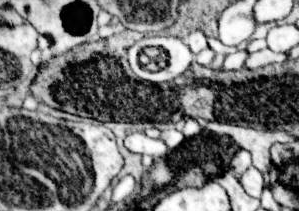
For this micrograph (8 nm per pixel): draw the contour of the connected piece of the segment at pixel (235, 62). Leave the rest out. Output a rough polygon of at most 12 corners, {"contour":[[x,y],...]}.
{"contour":[[247,52],[241,56],[227,54],[223,60],[223,70],[241,68]]}

